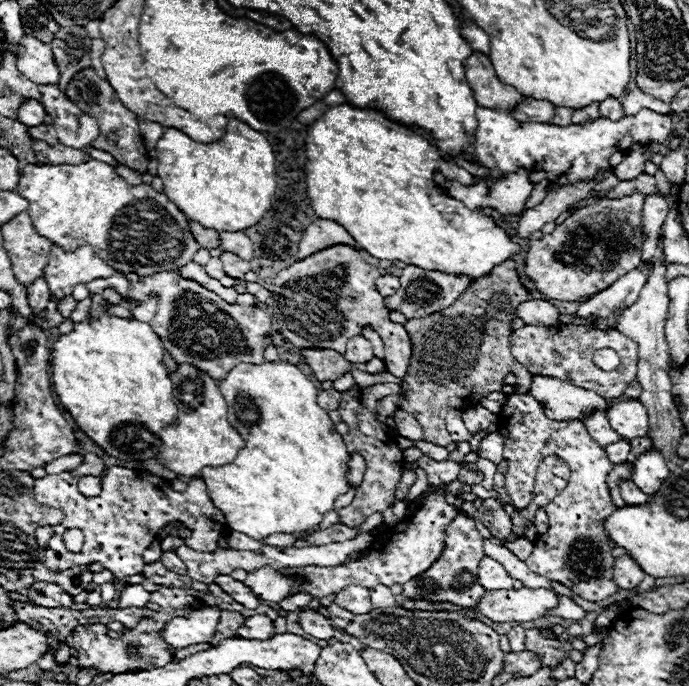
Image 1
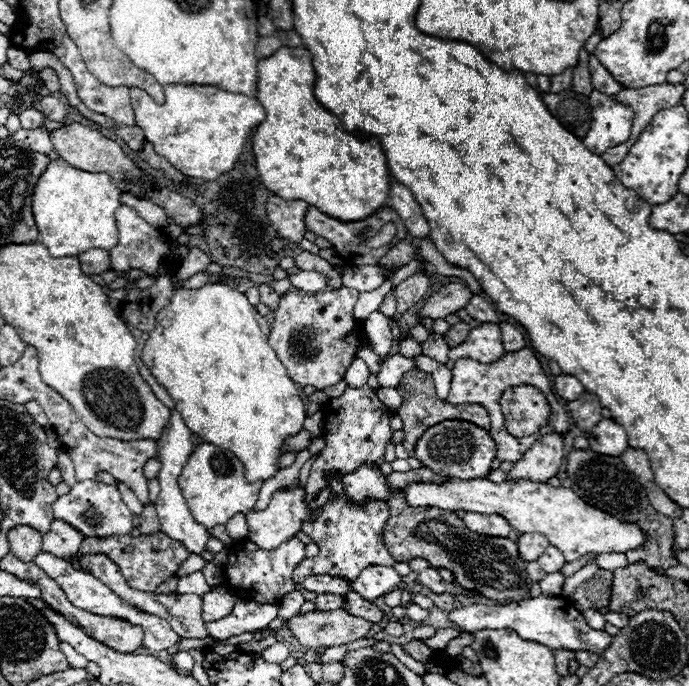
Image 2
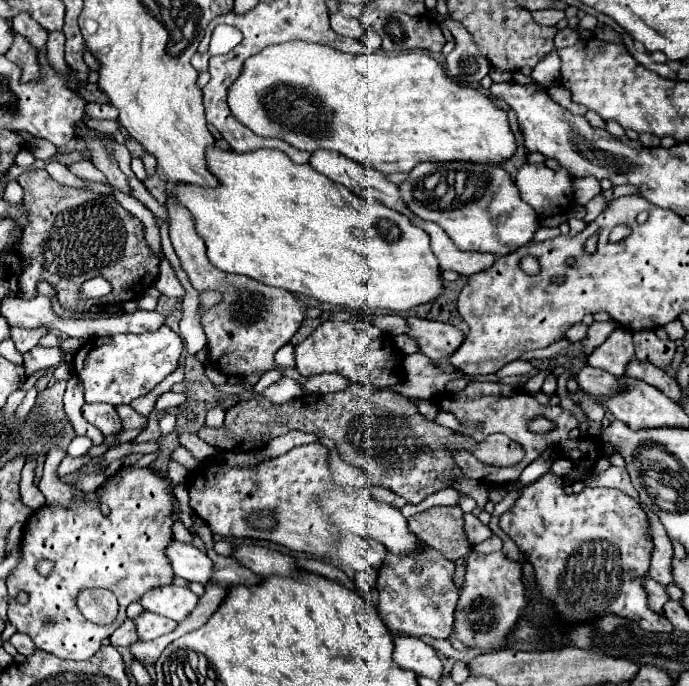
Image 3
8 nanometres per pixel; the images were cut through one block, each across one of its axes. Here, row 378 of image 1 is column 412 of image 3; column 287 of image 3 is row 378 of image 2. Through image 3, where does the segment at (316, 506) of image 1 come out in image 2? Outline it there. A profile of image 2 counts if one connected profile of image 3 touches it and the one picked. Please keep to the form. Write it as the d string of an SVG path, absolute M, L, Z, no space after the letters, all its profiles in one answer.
M216 282L194 290L178 288L172 294L170 304L156 314L156 326L142 350L142 362L148 366L158 384L168 390L190 432L200 436L204 442L234 452L244 464L248 482L268 480L278 472L280 446L288 436L300 432L306 420L306 410L296 384L290 380L286 368L270 348L268 336L270 326L266 318L256 312L246 296Z

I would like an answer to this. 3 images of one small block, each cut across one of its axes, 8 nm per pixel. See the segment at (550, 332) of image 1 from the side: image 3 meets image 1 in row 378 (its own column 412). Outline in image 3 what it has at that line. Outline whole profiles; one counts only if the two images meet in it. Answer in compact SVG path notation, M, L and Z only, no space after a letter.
M424 546L424 556L400 558L386 556L386 566L378 578L378 614L388 628L404 632L408 636L432 636L450 638L454 624L454 608L458 600L458 588L454 586L454 564L446 560L438 550Z

